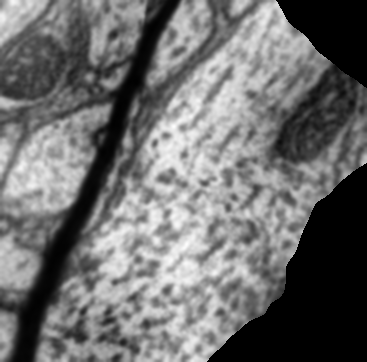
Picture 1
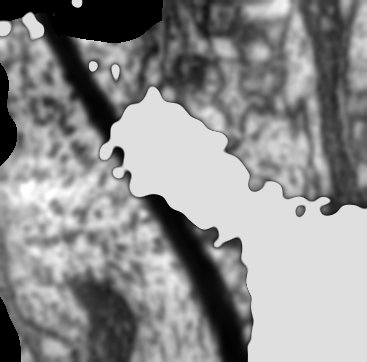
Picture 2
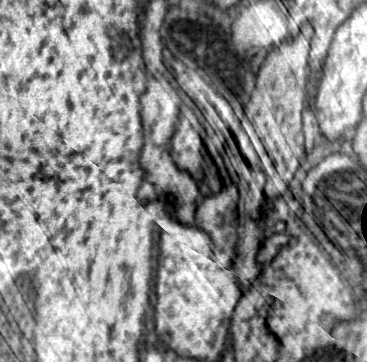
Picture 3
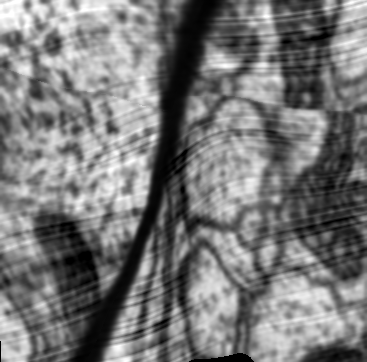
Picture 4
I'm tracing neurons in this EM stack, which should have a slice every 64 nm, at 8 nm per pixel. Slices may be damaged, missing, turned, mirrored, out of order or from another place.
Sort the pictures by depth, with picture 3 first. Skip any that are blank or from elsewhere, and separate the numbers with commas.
3, 1, 2, 4

